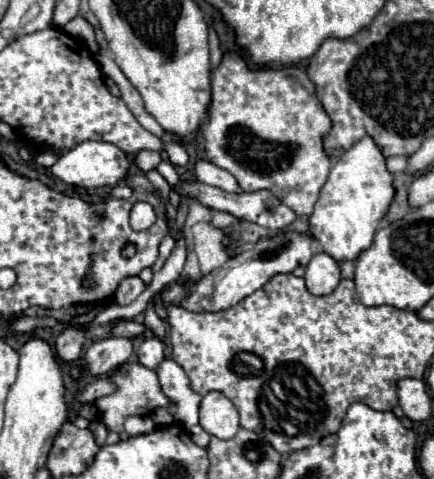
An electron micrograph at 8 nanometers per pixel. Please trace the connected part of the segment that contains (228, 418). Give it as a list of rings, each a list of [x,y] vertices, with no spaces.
[[[210,391],[200,403],[200,425],[218,439],[232,439],[240,429],[238,411],[222,393]]]

